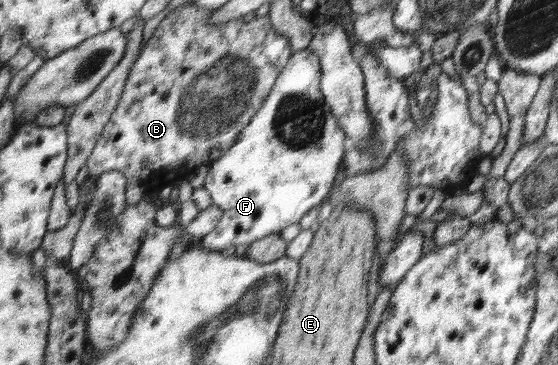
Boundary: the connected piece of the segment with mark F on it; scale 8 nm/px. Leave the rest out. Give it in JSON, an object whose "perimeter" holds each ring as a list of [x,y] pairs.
{"perimeter":[[[309,47],[293,52],[270,94],[250,119],[250,124],[242,129],[235,145],[210,165],[203,187],[209,192],[212,205],[223,210],[223,216],[215,230],[200,240],[200,246],[221,252],[224,249],[246,250],[250,244],[278,234],[289,224],[298,224],[302,216],[322,204],[332,190],[344,156],[346,133],[337,125],[335,115],[331,108],[326,108],[325,97],[320,94],[322,82],[318,57]]]}

